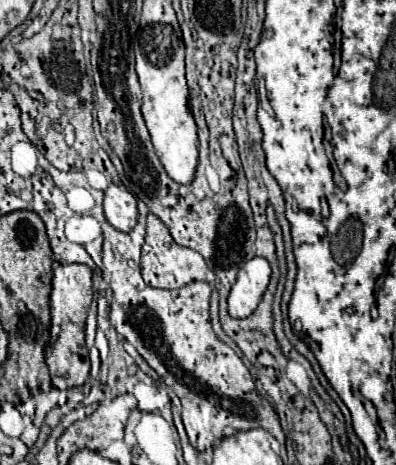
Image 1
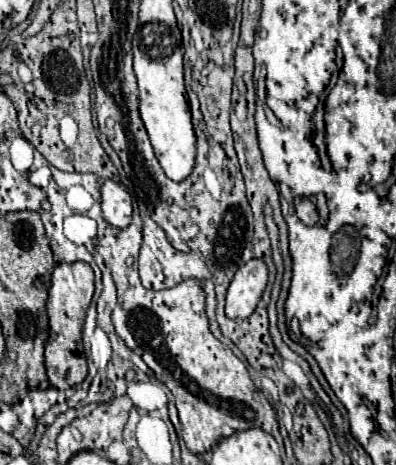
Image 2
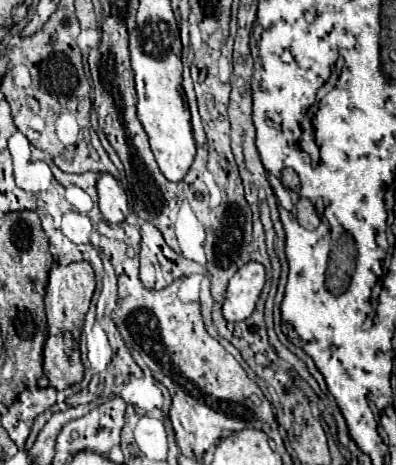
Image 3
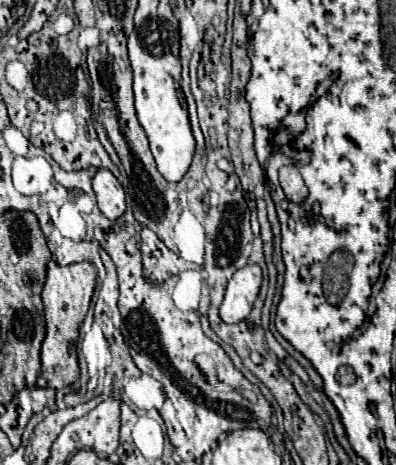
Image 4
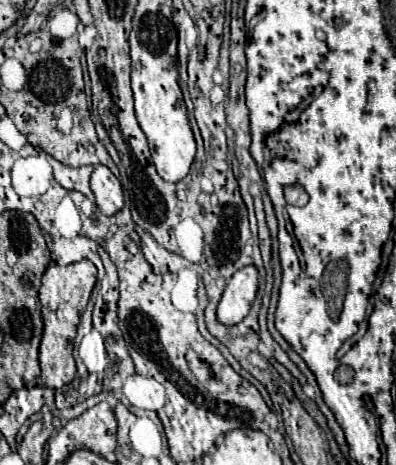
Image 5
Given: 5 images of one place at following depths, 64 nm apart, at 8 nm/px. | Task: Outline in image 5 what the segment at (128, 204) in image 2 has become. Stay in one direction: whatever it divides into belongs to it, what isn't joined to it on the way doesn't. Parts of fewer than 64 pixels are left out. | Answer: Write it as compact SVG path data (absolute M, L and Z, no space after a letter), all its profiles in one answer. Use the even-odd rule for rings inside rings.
M102 164L94 166L90 186L96 196L96 206L100 208L102 214L114 216L116 212L120 212L120 208L124 208L122 186L120 186L118 178L106 166L102 166Z

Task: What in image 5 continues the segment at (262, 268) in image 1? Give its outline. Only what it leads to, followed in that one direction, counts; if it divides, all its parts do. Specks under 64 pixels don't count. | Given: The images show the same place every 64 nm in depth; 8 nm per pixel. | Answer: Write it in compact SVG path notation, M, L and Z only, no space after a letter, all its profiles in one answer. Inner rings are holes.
M244 266L228 280L222 300L218 304L218 320L226 326L234 326L246 318L258 292L258 270L256 266Z

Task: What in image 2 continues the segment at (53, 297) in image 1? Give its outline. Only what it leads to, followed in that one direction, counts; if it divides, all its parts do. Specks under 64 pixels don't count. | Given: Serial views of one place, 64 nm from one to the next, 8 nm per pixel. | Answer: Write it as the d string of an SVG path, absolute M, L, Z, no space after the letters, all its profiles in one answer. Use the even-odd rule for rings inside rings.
M86 262L58 264L52 274L52 286L48 292L49 338L45 345L45 367L50 384L58 390L72 388L84 382L88 374L88 362L82 346L82 326L86 310L94 294L94 272Z

